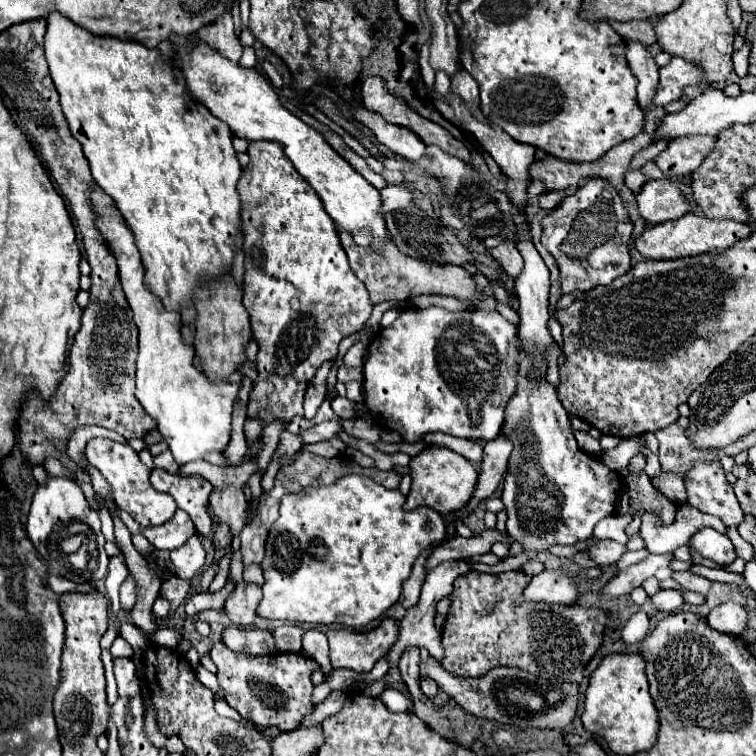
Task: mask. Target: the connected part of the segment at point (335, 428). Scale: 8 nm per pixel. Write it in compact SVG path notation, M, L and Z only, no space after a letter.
M323 421L323 423L319 423L319 425L311 427L311 429L301 431L301 437L303 437L303 443L309 445L309 443L319 443L319 441L329 441L339 431L341 431L341 423L339 421Z

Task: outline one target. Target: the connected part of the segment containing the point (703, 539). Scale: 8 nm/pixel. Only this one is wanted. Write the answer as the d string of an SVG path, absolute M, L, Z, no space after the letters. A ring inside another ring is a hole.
M709 527L697 531L691 537L689 545L703 557L715 561L717 565L733 563L737 559L737 553L735 553L733 543L723 533L715 531L715 529L709 529Z

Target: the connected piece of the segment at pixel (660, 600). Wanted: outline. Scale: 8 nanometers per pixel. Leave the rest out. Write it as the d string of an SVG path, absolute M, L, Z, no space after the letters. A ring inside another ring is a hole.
M665 589L659 591L651 597L651 601L655 603L655 609L661 613L673 613L683 605L683 595L679 593L679 589Z

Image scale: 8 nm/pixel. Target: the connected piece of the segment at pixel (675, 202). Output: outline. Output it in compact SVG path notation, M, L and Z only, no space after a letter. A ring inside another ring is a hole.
M647 181L635 199L639 215L651 225L679 219L691 209L671 181Z

